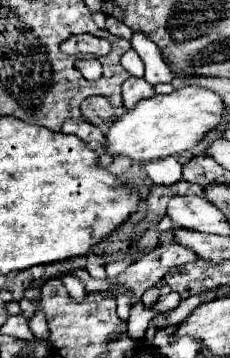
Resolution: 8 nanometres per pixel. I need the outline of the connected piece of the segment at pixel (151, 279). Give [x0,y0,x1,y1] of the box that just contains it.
[73,243,197,305]

